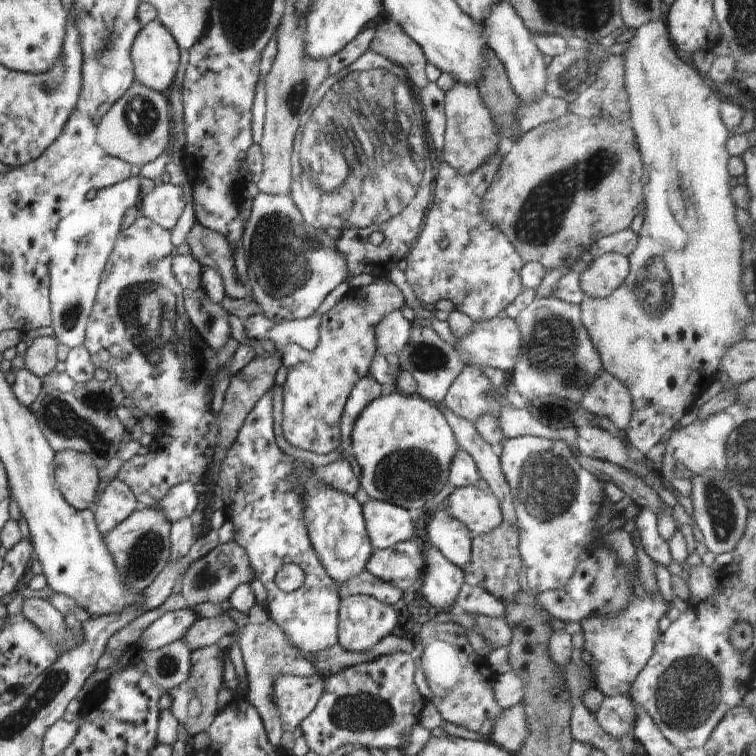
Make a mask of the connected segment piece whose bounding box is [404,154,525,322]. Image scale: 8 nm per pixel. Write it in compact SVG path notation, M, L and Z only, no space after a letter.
M501 154L490 156L472 174L458 174L452 166L448 166L446 161L443 160L440 163L437 177L433 183L432 204L425 214L422 232L406 256L407 268L404 274L420 302L436 304L438 300L450 300L454 304L455 310L466 314L473 322L490 320L490 318L498 316L518 294L522 294L524 289L520 282L520 270L525 262L522 262L514 244L504 236L504 232L496 224L494 226L486 224L483 220L482 206L480 206L482 196L486 194L486 190L492 184L502 158Z

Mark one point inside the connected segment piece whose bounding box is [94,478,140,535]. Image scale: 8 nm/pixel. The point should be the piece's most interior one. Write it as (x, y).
(117, 502)

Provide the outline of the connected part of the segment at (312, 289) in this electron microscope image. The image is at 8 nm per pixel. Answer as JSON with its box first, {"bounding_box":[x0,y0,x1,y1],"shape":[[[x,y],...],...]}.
{"bounding_box":[242,193,346,322],"shape":[[[258,193],[252,202],[251,215],[245,223],[242,234],[242,250],[246,259],[246,274],[248,275],[248,289],[252,298],[257,302],[264,316],[274,322],[286,322],[286,320],[304,319],[312,316],[322,304],[326,296],[342,282],[346,281],[346,258],[340,254],[334,246],[334,240],[324,230],[314,228],[308,223],[304,224],[302,215],[292,197],[267,195]]]}

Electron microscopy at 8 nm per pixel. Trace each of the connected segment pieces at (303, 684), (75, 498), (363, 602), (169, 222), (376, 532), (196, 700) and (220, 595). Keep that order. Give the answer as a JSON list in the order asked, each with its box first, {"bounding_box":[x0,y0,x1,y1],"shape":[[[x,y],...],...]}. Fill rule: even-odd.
[{"bounding_box":[273,673,324,732],"shape":[[[292,673],[278,676],[273,689],[283,732],[295,731],[315,708],[324,687],[324,678],[317,674],[303,676],[300,673]]]},{"bounding_box":[54,450,99,510],"shape":[[[60,450],[54,456],[54,474],[60,494],[76,510],[88,509],[96,498],[99,470],[90,456],[76,450]]]},{"bounding_box":[338,595,398,652],"shape":[[[350,595],[341,598],[338,608],[338,644],[350,652],[366,652],[394,632],[398,624],[398,616],[398,610],[378,602],[371,596]]]},{"bounding_box":[139,183,187,231],"shape":[[[163,183],[154,186],[154,190],[139,201],[139,214],[171,231],[187,204],[183,199],[184,192],[178,185]]]},{"bounding_box":[362,498,414,549],"shape":[[[368,498],[362,504],[362,518],[373,549],[386,549],[414,539],[414,514],[401,506]]]},{"bounding_box":[167,645,223,738],"shape":[[[208,645],[191,651],[192,672],[188,680],[167,691],[172,697],[170,711],[180,724],[184,724],[192,738],[198,733],[207,732],[218,712],[216,701],[223,682],[223,662],[220,657],[222,653],[218,645]]]},{"bounding_box":[180,541,256,607],"shape":[[[236,541],[219,544],[207,552],[200,560],[192,562],[182,576],[180,594],[184,596],[186,604],[198,607],[203,604],[219,604],[230,598],[235,588],[241,584],[251,584],[256,581],[254,570],[250,566],[247,552]]]}]

